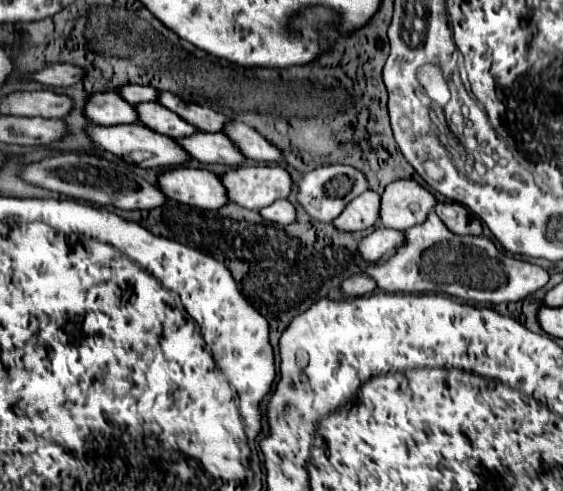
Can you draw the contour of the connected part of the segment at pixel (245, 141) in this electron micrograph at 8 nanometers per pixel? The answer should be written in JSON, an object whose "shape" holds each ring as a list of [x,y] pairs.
{"shape":[[[230,122],[226,124],[226,134],[240,146],[246,158],[254,162],[284,162],[286,160],[282,148],[278,148],[274,142],[264,138],[252,126],[246,126],[242,122]]]}

